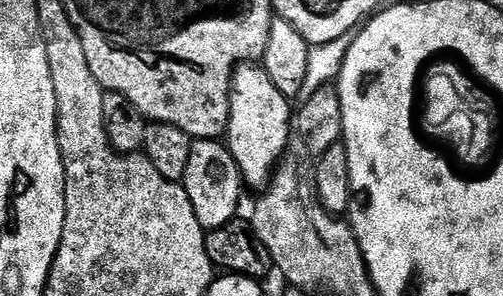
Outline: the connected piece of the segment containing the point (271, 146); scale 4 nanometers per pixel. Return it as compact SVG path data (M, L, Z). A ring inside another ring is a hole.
M251 61L248 63L240 63L234 69L234 76L232 77L232 85L230 86L230 123L226 126L226 134L224 136L225 142L228 144L232 157L240 165L247 165L246 163L271 163L277 164L285 153L286 148L292 142L290 136L290 107L292 107L291 100L284 97L284 93L280 93L280 89L276 89L276 85L272 85L272 77L268 77L265 67L259 65L257 62Z

